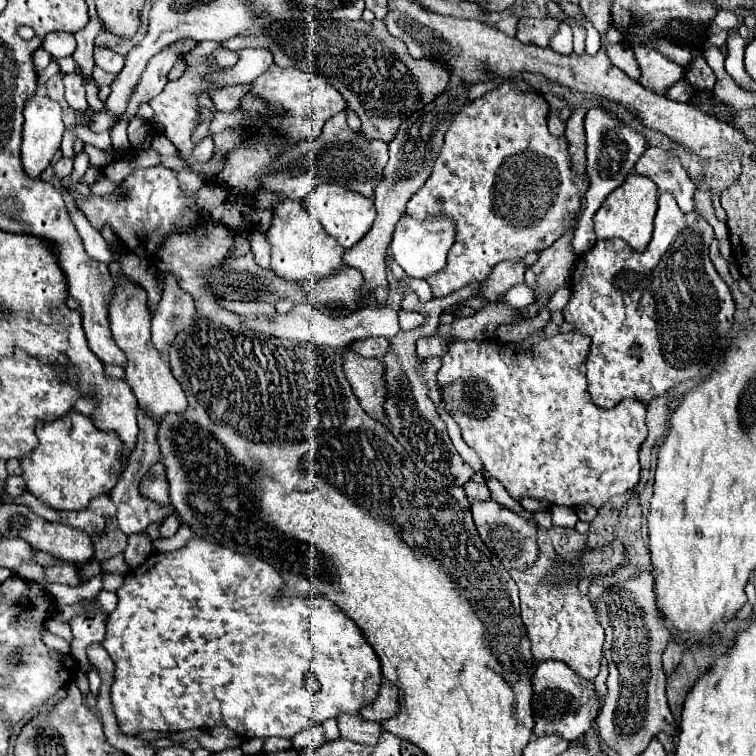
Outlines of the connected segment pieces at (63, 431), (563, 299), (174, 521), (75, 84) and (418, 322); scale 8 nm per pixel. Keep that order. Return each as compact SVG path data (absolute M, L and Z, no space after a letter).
M67 413L65 417L61 417L61 421L39 425L37 437L39 437L37 449L31 453L31 457L21 461L21 467L29 493L33 493L47 507L55 511L83 511L91 503L91 499L99 495L109 495L111 489L121 481L125 469L121 439L117 433L99 431L89 417L83 417L79 413Z
M569 285L559 287L559 289L551 295L551 299L549 299L549 309L551 309L551 311L555 311L555 309L563 309L563 307L569 303L569 297L571 297L571 289L569 289Z
M169 515L169 517L161 523L159 533L161 533L163 539L167 539L167 537L173 537L177 529L179 529L179 517L177 517L177 515Z
M79 73L65 75L63 85L65 85L65 101L69 103L69 107L75 109L77 113L85 113L85 109L89 109L89 105L85 101L85 87L83 87L81 75Z
M401 309L401 329L403 331L413 331L425 323L425 317L421 313L409 313Z

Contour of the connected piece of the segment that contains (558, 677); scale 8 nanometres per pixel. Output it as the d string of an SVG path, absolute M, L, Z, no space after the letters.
M537 661L533 673L533 717L535 737L559 735L565 741L575 741L585 735L597 717L597 693L591 681L581 679L561 661Z

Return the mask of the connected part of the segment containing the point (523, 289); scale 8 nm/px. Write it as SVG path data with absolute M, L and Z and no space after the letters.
M519 283L519 285L513 285L509 289L509 293L505 293L505 301L507 305L513 305L517 309L525 309L529 305L533 305L537 301L537 289L527 285L527 283Z

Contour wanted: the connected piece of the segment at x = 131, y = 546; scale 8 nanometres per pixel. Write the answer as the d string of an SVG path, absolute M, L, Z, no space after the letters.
M145 533L131 535L129 537L129 543L127 543L127 549L125 549L125 563L131 569L137 569L137 567L141 567L145 563L145 559L147 559L147 555L151 551L153 551L151 539Z

